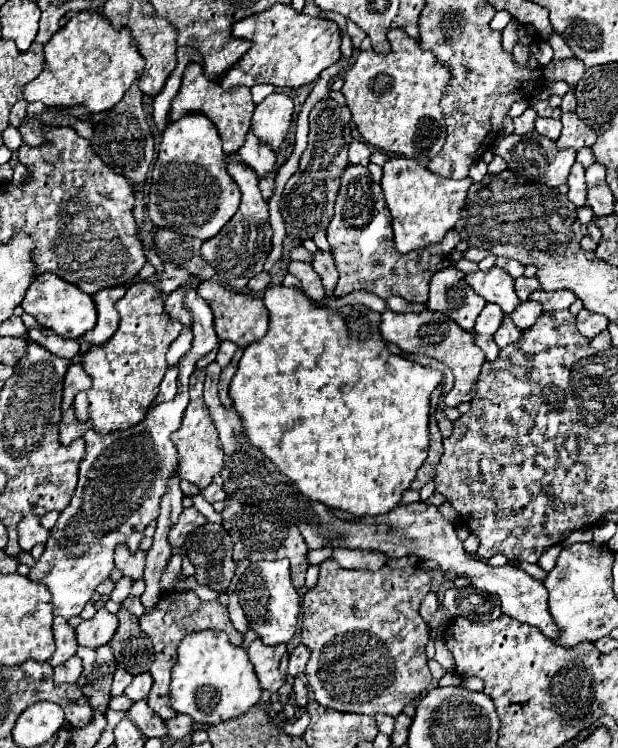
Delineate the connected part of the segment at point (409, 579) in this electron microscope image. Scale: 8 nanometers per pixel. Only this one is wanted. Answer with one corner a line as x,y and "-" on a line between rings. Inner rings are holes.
332,558
324,560
320,564
320,576
314,588
310,588
304,594
302,600
302,628
300,628
300,636
302,636
302,644
310,648
310,660
306,664
306,678
308,678
308,686
314,692
314,698
318,704
332,708
332,710
340,710
340,712
354,712
354,714
388,714
388,716
398,716
402,712
402,708
412,702
422,690
426,690
432,682
432,674
428,670
428,660
424,654
424,646
428,644
428,626
424,624
424,620
418,614
418,606
422,602
422,598
430,592
430,576
426,574
424,568
420,566
412,566
412,568
402,568
402,570
394,570
390,566
382,566
380,570
344,570
340,568

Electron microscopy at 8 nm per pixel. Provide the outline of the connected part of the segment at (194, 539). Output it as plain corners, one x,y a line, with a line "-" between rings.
202,524
186,536
186,556
196,566
196,582
216,592
230,586
236,566
232,564
232,540
220,524

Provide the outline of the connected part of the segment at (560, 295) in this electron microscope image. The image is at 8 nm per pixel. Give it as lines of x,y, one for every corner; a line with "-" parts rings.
536,290
530,294
530,300
540,302
544,312
558,312
558,310
570,308
570,304
576,300
576,296
574,296
574,292
568,292
568,290
556,290
556,292

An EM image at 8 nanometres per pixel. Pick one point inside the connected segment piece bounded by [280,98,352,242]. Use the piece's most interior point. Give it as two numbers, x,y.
308,201

